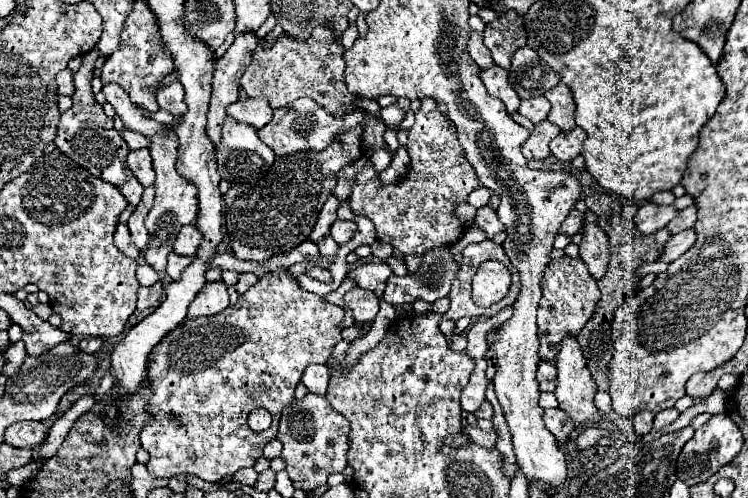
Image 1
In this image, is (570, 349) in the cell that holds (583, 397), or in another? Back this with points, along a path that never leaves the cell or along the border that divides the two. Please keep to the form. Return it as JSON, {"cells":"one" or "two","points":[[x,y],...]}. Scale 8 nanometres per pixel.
{"cells":"one","points":[[572,372]]}

